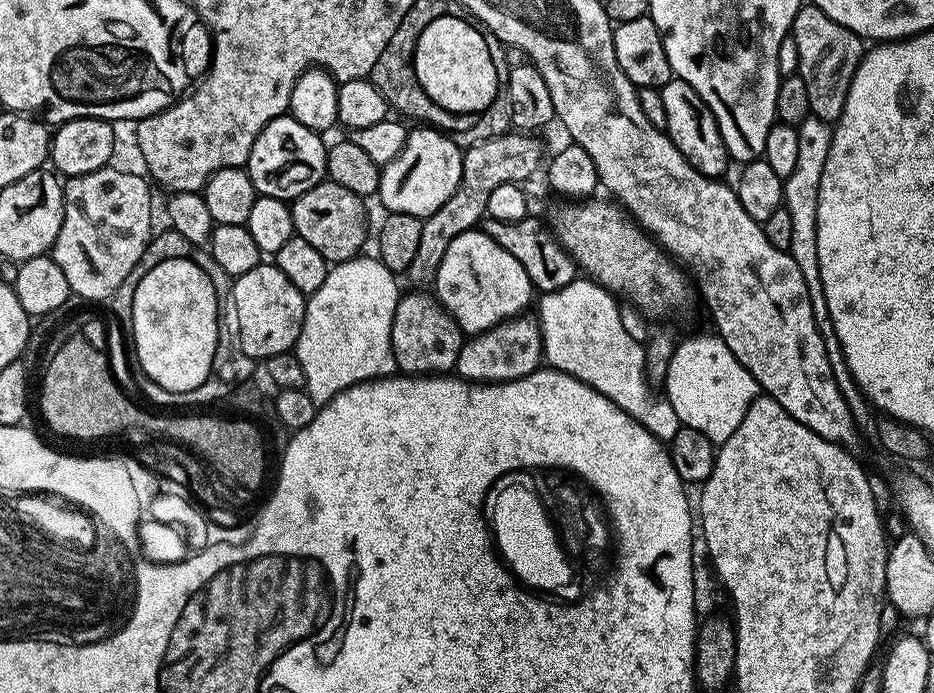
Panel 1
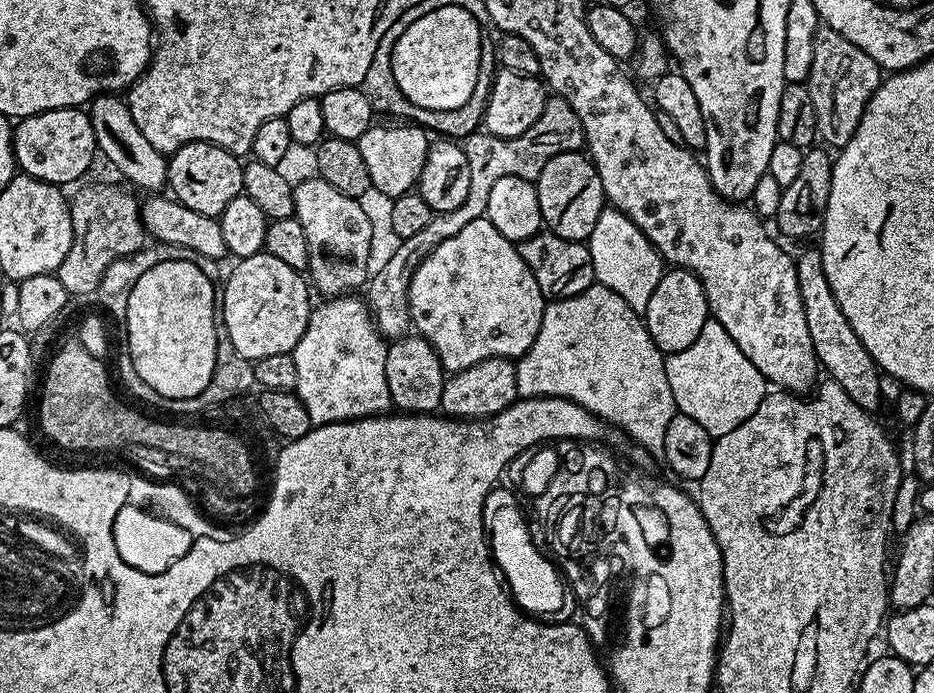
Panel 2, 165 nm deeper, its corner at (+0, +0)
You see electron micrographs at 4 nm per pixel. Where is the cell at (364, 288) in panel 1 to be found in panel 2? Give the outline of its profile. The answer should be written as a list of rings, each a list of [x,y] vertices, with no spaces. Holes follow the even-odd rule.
[[[333,296],[321,308],[313,307],[302,338],[291,351],[298,366],[295,394],[314,426],[383,416],[392,408],[390,386],[386,386],[388,344],[373,324],[367,303],[358,297]]]

